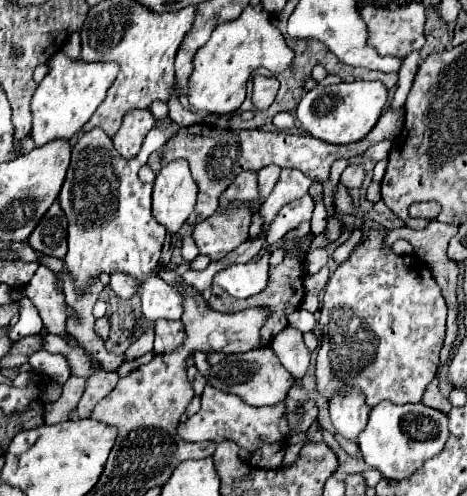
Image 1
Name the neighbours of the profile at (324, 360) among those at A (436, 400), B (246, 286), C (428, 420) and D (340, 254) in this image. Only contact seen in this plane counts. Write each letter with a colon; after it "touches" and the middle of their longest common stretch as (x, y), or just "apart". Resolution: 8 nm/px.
A: touches (426, 387)
B: apart
C: touches (394, 403)
D: touches (352, 251)

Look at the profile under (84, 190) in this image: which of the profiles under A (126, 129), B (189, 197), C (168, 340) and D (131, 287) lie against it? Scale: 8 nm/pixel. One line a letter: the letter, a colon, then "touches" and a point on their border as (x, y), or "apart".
A: touches (139, 150)
B: touches (152, 213)
C: touches (167, 319)
D: touches (135, 277)

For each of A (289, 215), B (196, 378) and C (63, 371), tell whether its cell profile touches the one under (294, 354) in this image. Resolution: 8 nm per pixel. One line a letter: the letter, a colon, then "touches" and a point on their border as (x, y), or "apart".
A: apart
B: apart
C: apart

